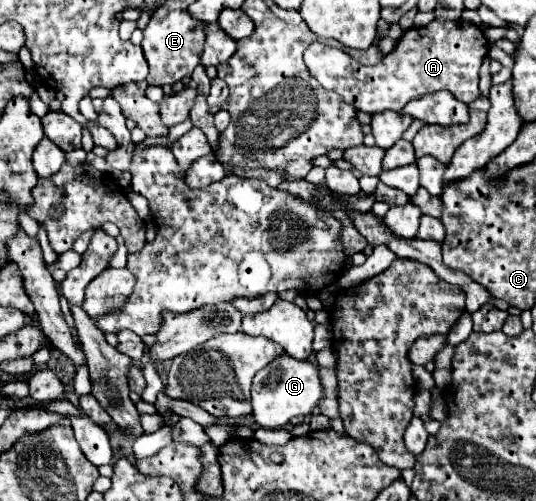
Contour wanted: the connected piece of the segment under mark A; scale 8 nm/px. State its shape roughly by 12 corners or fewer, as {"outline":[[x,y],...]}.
{"outline":[[435,18],[361,66],[309,44],[325,90],[355,110],[399,112],[449,90],[479,98],[489,42],[467,20]]}

